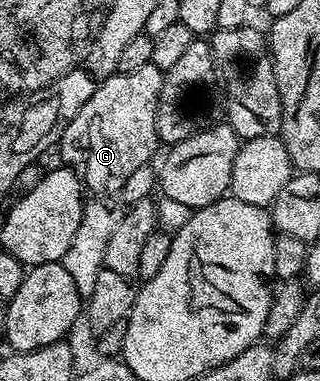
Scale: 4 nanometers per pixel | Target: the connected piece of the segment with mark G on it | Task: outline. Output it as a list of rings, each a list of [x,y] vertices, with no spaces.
[[[152,64],[135,72],[113,73],[96,87],[91,100],[81,106],[61,133],[62,163],[74,170],[88,189],[120,191],[135,168],[154,161],[153,153],[159,149],[155,120],[162,77],[162,70]]]

